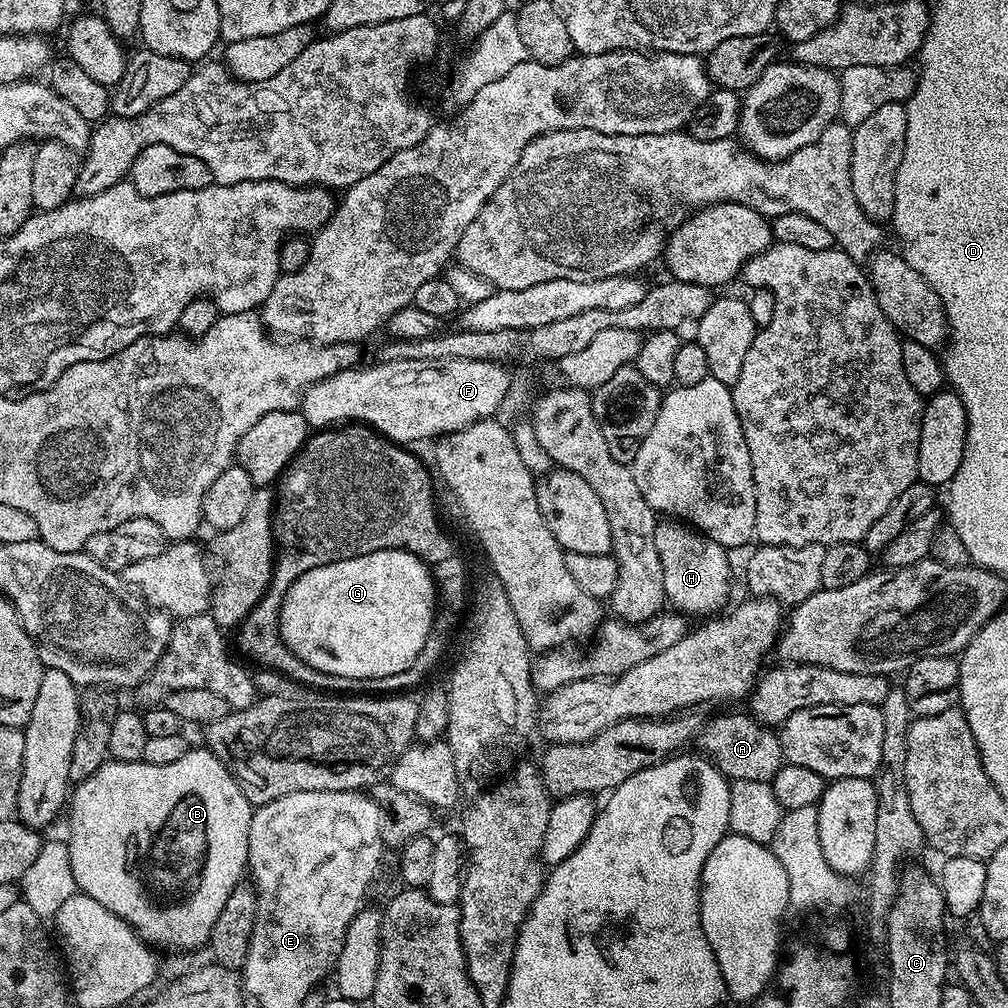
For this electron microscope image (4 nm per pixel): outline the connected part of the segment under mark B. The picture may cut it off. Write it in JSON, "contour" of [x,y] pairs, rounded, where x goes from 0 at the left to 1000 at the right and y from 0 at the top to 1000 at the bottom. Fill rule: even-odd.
{"contour":[[[191,741],[177,756],[169,756],[169,760],[153,760],[140,755],[121,756],[108,753],[89,772],[74,779],[69,786],[69,801],[66,803],[67,829],[65,836],[69,847],[69,863],[73,867],[73,875],[78,884],[84,885],[93,895],[101,895],[105,903],[117,907],[136,927],[152,941],[159,940],[198,940],[207,936],[209,920],[219,907],[229,884],[239,876],[238,868],[243,868],[246,859],[246,828],[250,814],[251,799],[242,791],[238,777],[230,771],[229,766],[217,752],[205,741]]]}

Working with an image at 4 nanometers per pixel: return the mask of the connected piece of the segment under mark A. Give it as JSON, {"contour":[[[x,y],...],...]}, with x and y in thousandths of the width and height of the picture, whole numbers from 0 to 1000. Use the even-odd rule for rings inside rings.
{"contour":[[[730,706],[727,710],[710,710],[694,723],[689,741],[713,762],[717,770],[727,774],[761,774],[765,776],[780,756],[773,729],[763,719],[754,718],[745,708]]]}

